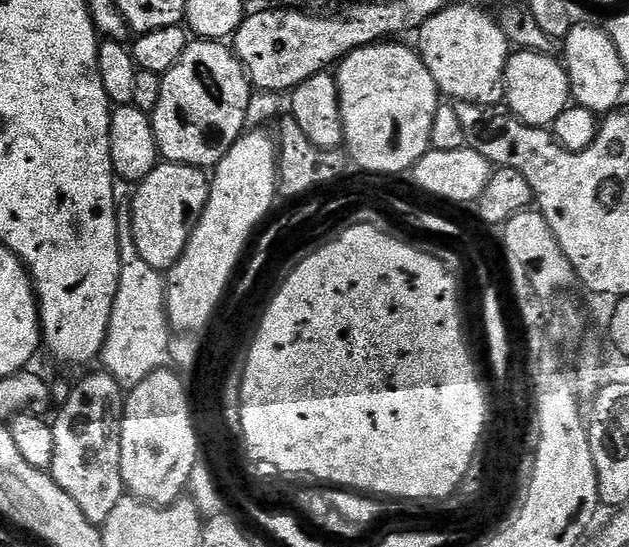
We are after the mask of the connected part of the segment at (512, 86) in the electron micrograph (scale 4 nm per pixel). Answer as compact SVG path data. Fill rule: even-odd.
M516 49L508 57L503 88L506 109L526 126L554 127L557 116L561 116L573 102L567 67L558 57L537 51Z

